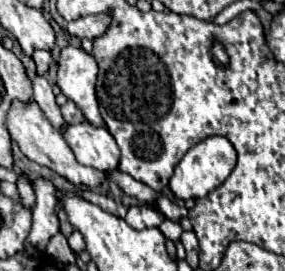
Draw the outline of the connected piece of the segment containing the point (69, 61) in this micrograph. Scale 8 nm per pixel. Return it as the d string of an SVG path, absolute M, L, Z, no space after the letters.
M67 46L61 50L57 62L57 86L61 92L81 108L85 120L91 126L105 126L99 104L95 96L95 80L97 80L97 62L81 48Z

